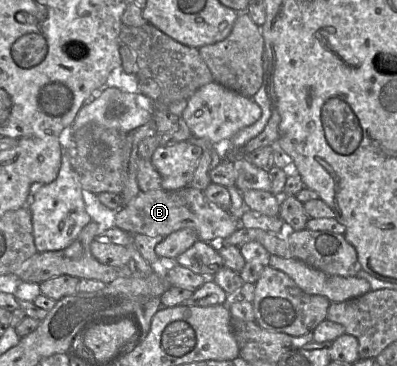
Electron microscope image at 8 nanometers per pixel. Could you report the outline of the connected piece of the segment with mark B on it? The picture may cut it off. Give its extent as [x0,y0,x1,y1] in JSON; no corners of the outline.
[115,185,243,243]

